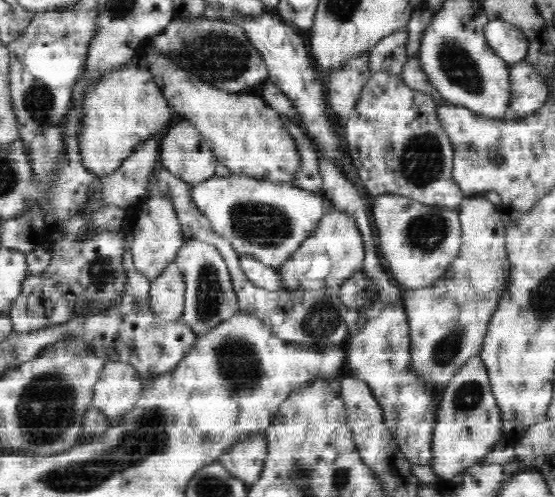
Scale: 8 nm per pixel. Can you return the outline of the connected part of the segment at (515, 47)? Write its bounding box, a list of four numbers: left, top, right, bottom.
[484,18,530,64]

